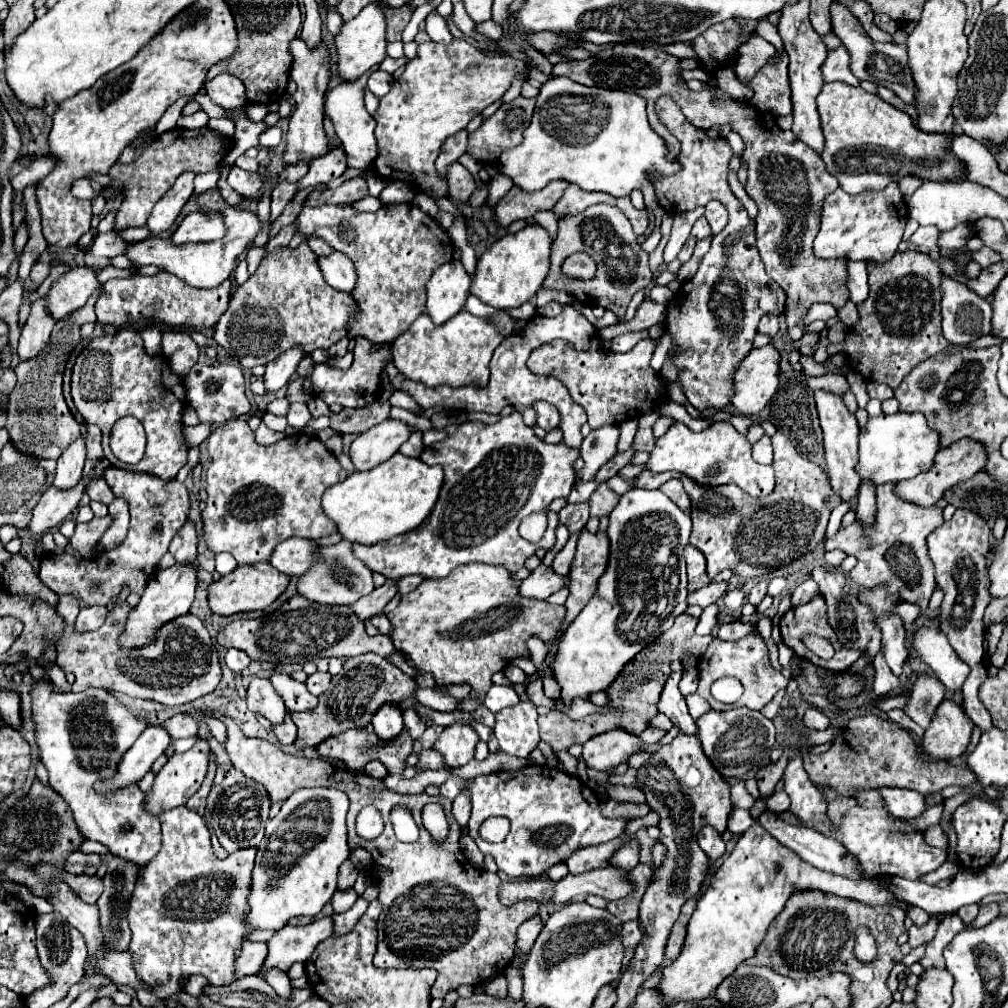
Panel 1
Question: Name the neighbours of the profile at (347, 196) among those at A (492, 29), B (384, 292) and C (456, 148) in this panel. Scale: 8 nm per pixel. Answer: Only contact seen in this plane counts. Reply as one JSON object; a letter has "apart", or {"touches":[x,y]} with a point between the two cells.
{"A":"apart","B":{"touches":[328,204]},"C":"apart"}

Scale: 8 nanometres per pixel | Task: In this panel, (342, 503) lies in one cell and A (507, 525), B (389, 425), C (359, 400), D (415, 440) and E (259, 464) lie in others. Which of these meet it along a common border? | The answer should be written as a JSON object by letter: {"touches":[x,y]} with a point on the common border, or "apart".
{"A":{"touches":[424,519]},"B":{"touches":[379,464]},"C":"apart","D":{"touches":[408,455]},"E":{"touches":[321,506]}}

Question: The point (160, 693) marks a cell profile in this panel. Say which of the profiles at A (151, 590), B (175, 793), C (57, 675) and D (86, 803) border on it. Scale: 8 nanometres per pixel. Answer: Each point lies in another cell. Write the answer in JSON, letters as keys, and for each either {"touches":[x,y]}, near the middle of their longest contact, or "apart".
{"A":{"touches":[147,644]},"B":"apart","C":{"touches":[60,667]},"D":{"touches":[89,688]}}

